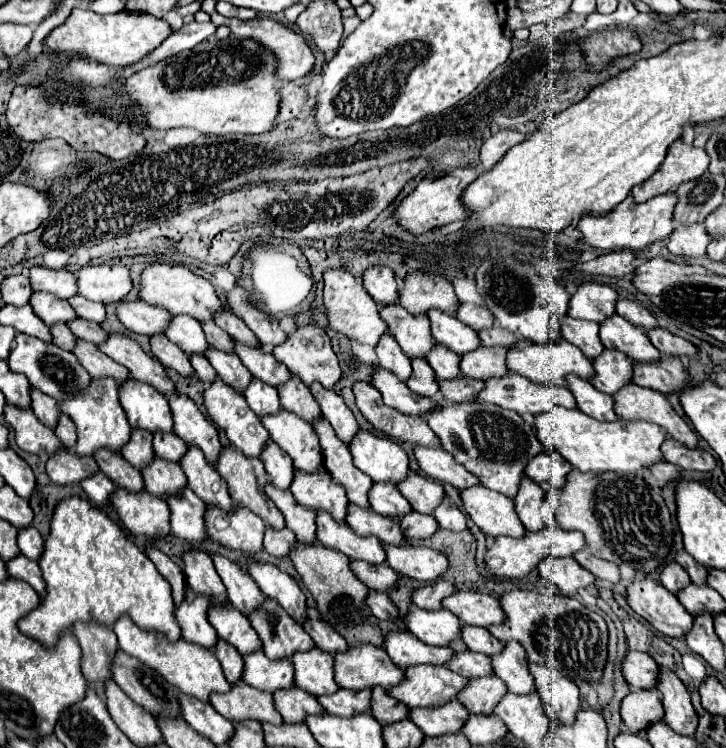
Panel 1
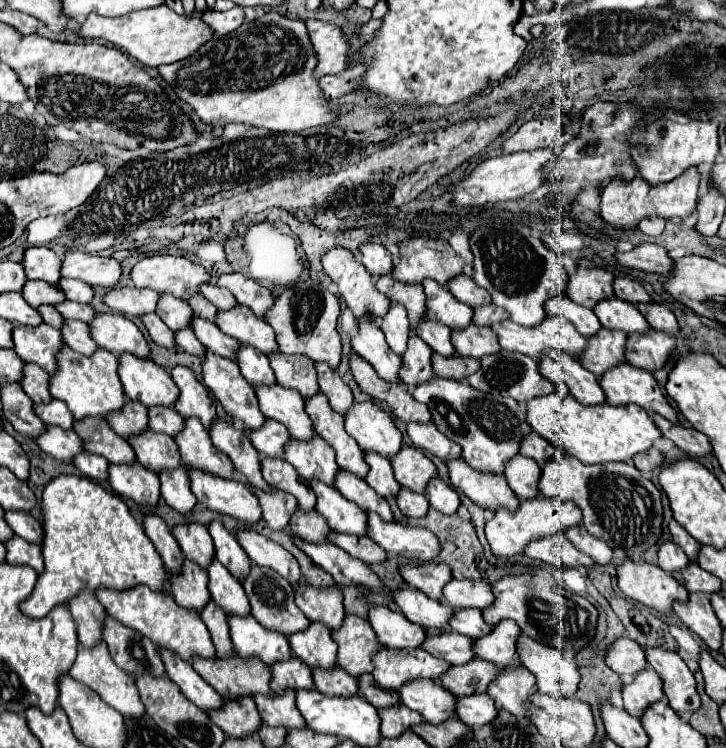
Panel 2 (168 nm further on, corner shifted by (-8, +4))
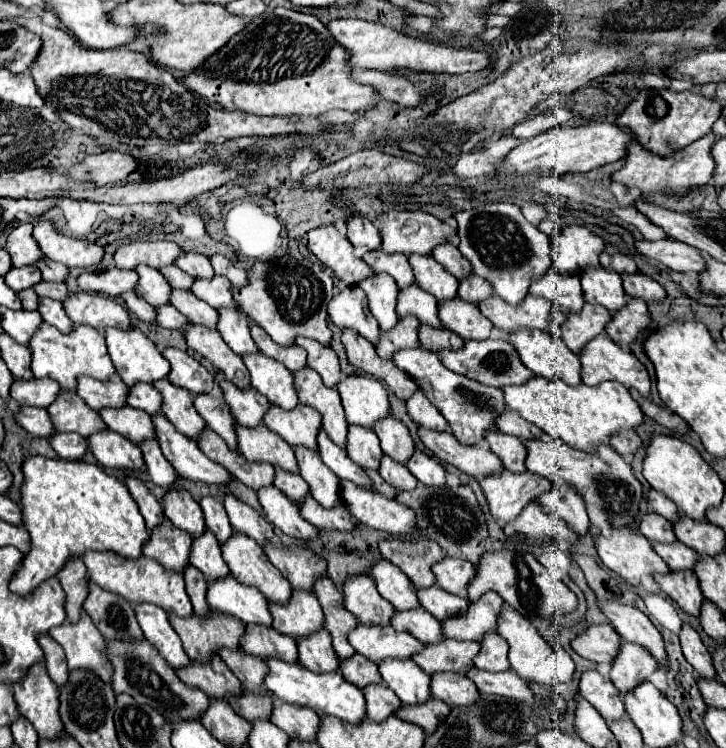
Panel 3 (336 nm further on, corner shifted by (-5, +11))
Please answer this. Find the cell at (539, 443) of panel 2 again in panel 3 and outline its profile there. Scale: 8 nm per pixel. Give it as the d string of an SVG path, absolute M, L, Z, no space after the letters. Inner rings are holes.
M507 411L507 413L503 413L499 419L497 419L497 423L499 423L499 431L501 433L509 433L509 435L515 435L515 437L519 437L521 441L531 441L531 439L537 439L539 435L541 435L541 431L537 433L535 429L535 425L531 425L531 423L527 423L521 415L517 415L515 411Z

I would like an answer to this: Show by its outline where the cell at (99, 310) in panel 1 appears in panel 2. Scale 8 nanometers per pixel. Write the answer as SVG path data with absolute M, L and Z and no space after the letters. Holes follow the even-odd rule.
M60 278L58 282L58 288L66 294L68 300L74 300L74 302L84 302L88 304L92 300L92 288L80 280L72 280L72 278Z

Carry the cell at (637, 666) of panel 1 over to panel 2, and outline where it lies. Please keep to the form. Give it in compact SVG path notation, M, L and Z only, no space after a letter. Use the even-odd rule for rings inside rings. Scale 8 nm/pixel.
M626 636L614 640L608 646L604 662L610 670L614 670L616 674L620 674L624 678L634 676L636 672L640 672L648 666L648 662L644 660L642 646L630 638L626 638Z

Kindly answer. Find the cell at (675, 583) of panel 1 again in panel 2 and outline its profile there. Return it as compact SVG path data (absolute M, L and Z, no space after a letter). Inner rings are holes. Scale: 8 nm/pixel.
M662 542L658 548L658 566L666 572L674 572L674 570L682 570L688 566L688 556L684 554L684 550L680 546L676 546L674 542Z

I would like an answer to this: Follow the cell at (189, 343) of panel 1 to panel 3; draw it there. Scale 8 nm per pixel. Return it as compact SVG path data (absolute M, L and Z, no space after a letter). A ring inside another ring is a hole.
M139 265L137 273L139 273L139 285L137 285L135 293L139 297L143 297L147 303L151 303L153 307L167 305L171 287L165 281L165 277L161 277L161 273L157 269L151 269L147 265Z

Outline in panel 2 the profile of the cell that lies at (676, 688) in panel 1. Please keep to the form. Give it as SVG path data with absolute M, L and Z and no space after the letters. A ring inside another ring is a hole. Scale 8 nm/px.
M642 646L642 648L648 664L664 680L664 694L668 698L668 704L680 716L688 718L694 708L700 708L700 696L696 692L696 680L692 672L676 652L652 646Z

